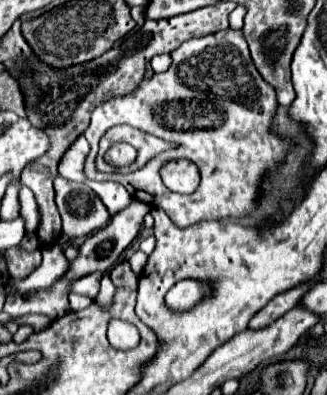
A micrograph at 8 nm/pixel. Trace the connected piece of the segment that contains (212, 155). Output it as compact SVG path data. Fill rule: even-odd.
M226 28L186 40L180 48L170 52L170 56L172 66L166 72L152 74L150 78L144 78L134 92L106 100L94 108L92 120L84 130L84 136L90 142L84 174L88 164L94 164L98 142L106 130L128 124L146 134L178 142L180 146L176 152L170 150L152 158L152 162L132 174L102 174L94 166L94 170L88 168L86 178L120 182L130 190L132 198L162 208L180 228L202 220L244 218L258 208L264 178L270 172L278 172L288 152L296 148L292 138L272 130L278 112L276 92L256 70L242 30ZM262 156L268 160L262 160ZM174 158L188 158L198 166L200 184L196 192L184 196L164 186L160 168Z

